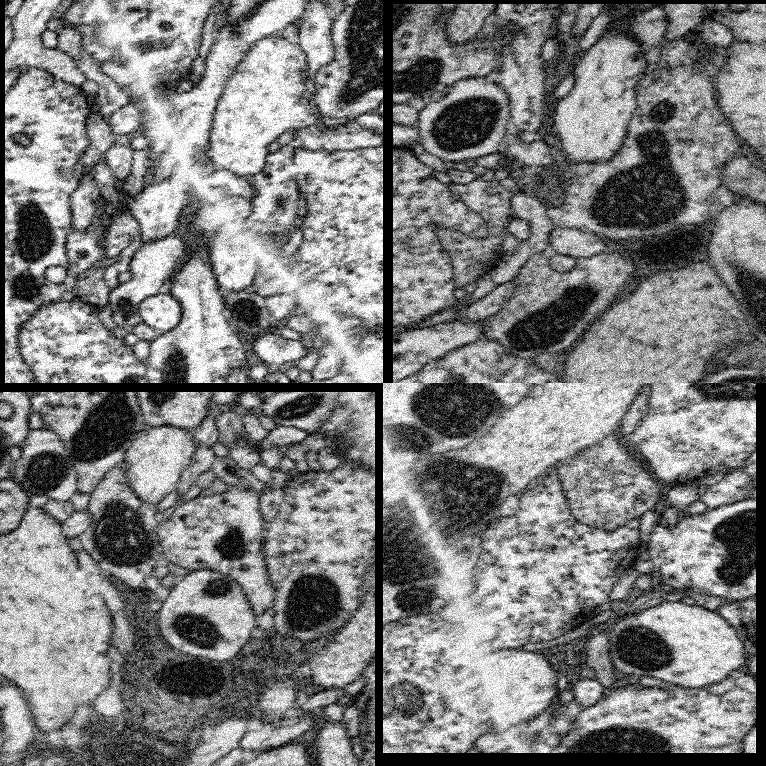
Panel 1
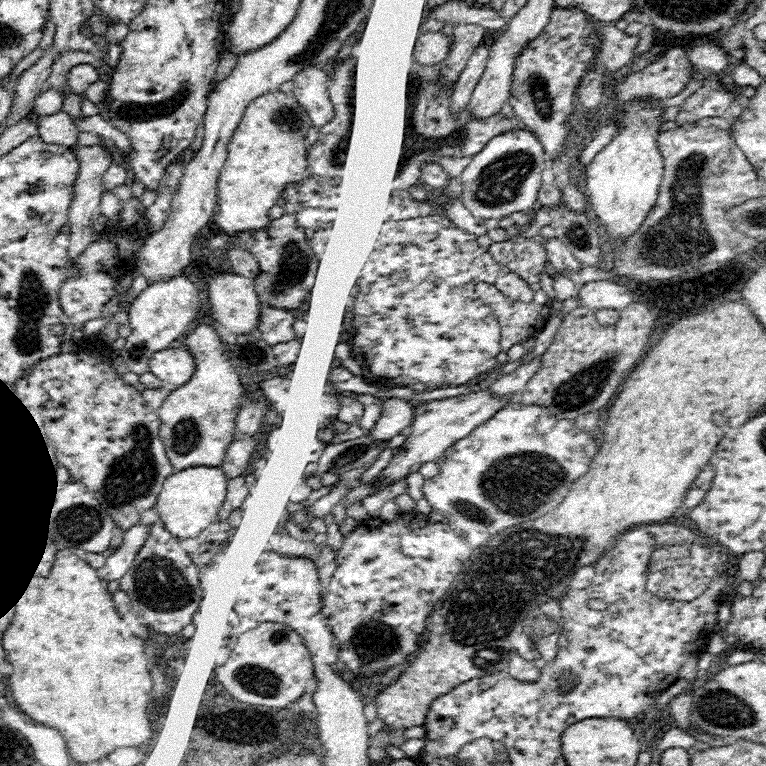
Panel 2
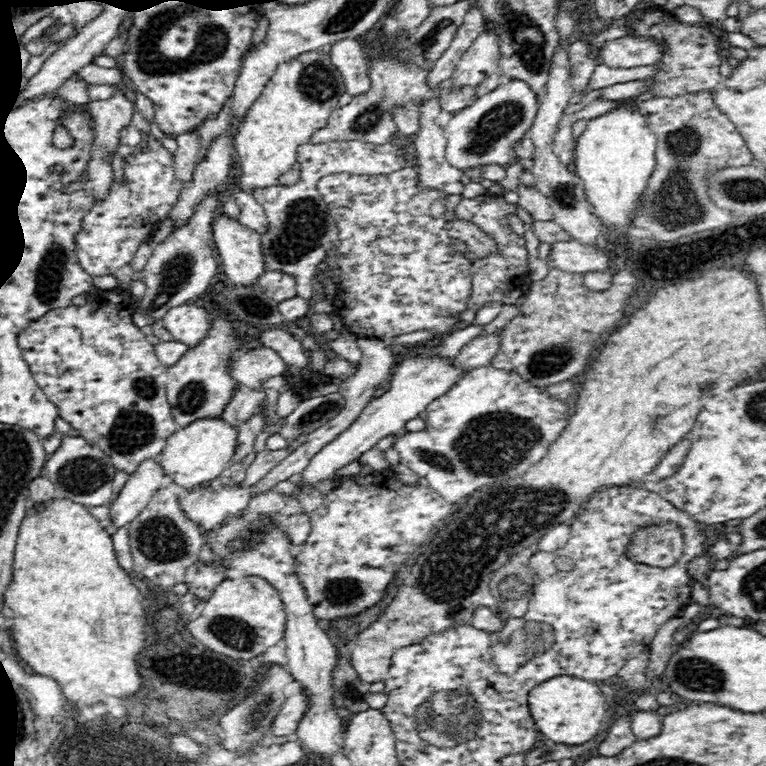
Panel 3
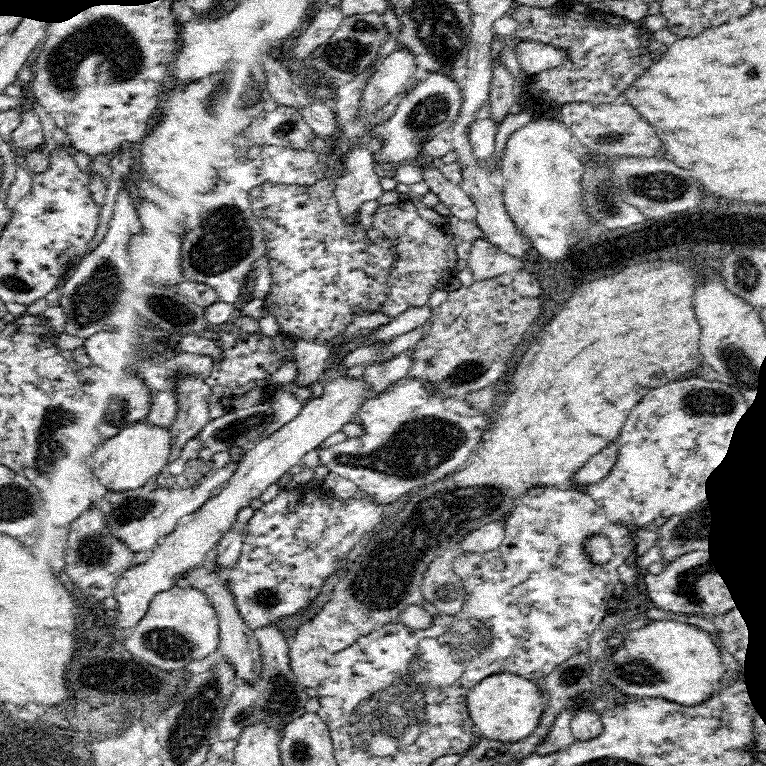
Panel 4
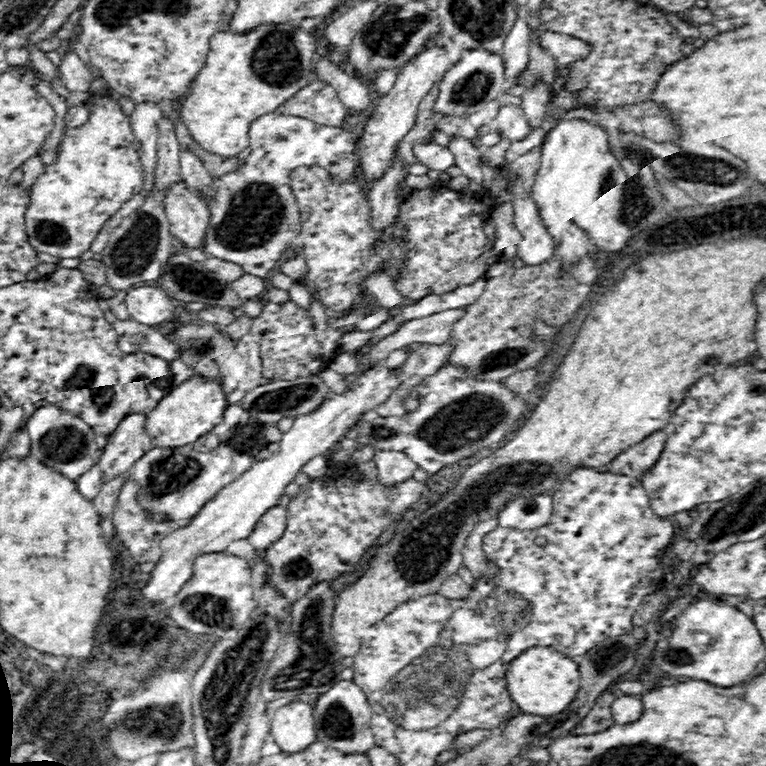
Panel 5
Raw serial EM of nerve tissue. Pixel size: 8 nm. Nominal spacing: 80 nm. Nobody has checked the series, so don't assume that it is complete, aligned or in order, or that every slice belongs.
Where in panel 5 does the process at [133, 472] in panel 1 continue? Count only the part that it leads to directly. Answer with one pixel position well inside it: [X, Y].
[191, 410]

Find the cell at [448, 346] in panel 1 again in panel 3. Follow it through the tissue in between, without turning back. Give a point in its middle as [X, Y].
[416, 383]

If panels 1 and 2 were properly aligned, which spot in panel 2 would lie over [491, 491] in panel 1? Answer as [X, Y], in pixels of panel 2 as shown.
[566, 565]

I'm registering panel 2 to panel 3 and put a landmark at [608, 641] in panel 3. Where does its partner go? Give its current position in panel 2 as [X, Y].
[637, 677]

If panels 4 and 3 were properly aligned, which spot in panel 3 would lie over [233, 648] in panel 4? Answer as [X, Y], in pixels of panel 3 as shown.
[297, 639]

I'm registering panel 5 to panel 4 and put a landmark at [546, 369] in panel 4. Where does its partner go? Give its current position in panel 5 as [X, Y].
[598, 350]

